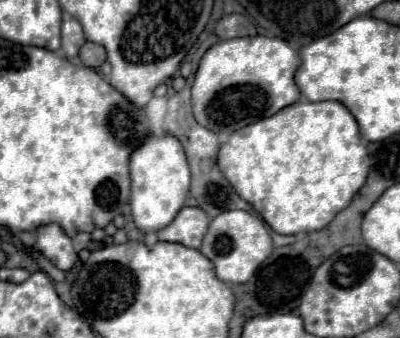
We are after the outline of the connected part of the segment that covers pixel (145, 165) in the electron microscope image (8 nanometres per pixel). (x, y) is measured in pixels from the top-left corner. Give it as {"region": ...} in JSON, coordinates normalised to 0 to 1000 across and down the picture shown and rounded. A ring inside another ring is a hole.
{"region":[[[375,402],[325,462],[325,521],[330,521],[325,615],[340,675],[360,692],[415,675],[460,609],[475,556],[475,497],[455,426],[435,402],[405,408]]]}

